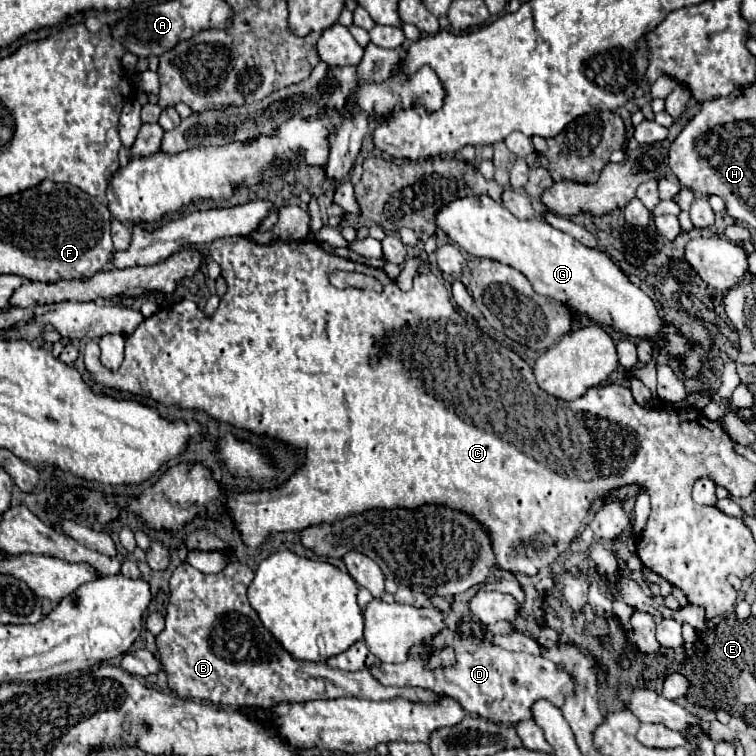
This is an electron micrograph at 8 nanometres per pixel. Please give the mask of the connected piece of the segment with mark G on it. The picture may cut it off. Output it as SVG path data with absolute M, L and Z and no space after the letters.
M469 195L443 205L435 215L435 225L469 255L495 259L515 267L531 281L537 293L565 303L571 311L579 311L595 323L609 323L615 331L627 337L645 337L653 341L663 331L671 355L683 361L683 373L701 379L705 361L703 347L689 343L689 339L675 327L667 327L657 315L651 297L633 285L603 251L581 245L577 239L553 229L539 217L517 219L489 195Z

